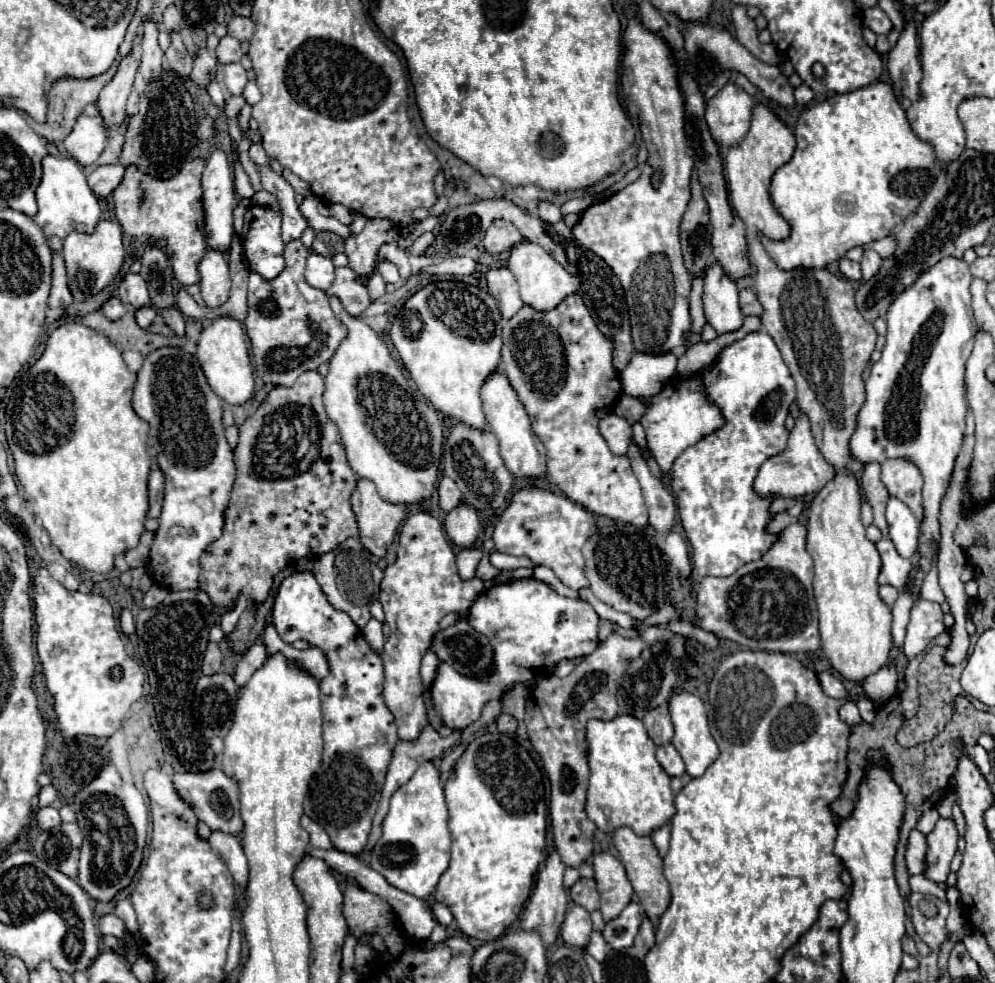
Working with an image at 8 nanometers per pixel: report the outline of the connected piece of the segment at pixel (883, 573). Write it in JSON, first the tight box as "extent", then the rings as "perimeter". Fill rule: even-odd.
{"extent":[877,538,913,588],"perimeter":[[[889,538],[879,540],[877,550],[881,554],[881,570],[879,570],[879,578],[877,578],[879,584],[891,584],[895,588],[903,586],[913,568],[913,562],[909,558],[903,558],[895,550],[895,546]]]}

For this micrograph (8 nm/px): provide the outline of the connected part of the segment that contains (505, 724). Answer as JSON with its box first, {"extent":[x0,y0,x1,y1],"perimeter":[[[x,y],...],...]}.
{"extent":[497,714,517,736],"perimeter":[[[501,714],[501,718],[497,718],[497,730],[503,732],[503,734],[509,734],[513,736],[515,730],[517,730],[517,720],[511,716],[511,714]]]}

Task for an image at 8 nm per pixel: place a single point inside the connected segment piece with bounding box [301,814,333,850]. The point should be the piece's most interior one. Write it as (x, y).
(319, 839)

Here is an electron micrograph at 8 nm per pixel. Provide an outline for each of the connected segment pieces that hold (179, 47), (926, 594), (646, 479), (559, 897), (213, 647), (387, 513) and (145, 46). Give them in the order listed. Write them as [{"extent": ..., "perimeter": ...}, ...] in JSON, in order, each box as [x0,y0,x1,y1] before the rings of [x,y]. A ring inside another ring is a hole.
[{"extent":[165,32,193,76],"perimeter":[[[177,32],[171,34],[171,46],[165,52],[165,66],[175,70],[179,76],[189,76],[191,74],[191,66],[193,66],[193,58],[191,54],[185,50],[181,36]]]},{"extent":[921,562,945,602],"perimeter":[[[933,562],[933,570],[927,574],[923,586],[921,586],[921,598],[925,600],[933,600],[933,602],[945,602],[945,596],[937,584],[937,570],[935,570],[935,562]]]},{"extent":[629,444,675,534],"perimeter":[[[637,444],[629,446],[629,458],[633,462],[633,472],[639,478],[639,484],[643,488],[643,496],[645,496],[645,504],[649,508],[649,524],[651,528],[661,534],[667,532],[673,522],[675,522],[675,498],[671,496],[671,492],[667,488],[661,486],[661,482],[649,472],[649,466],[643,458],[639,458],[639,448]]]},{"extent":[519,850,569,946],"perimeter":[[[553,850],[543,870],[539,872],[533,896],[519,920],[519,926],[525,930],[541,930],[541,936],[545,938],[547,946],[555,942],[559,926],[565,918],[565,910],[569,906],[567,890],[563,888],[563,872],[565,862],[557,854],[557,850]]]},{"extent":[201,642,221,674],"perimeter":[[[209,642],[207,650],[205,650],[205,658],[201,664],[201,672],[203,674],[215,674],[221,666],[221,650],[217,646],[217,642]]]},{"extent":[351,478,405,558],"perimeter":[[[359,478],[351,494],[353,512],[357,516],[359,538],[363,546],[377,558],[383,558],[393,542],[401,522],[405,520],[405,506],[383,500],[373,482]]]},{"extent":[139,18,163,80],"perimeter":[[[151,18],[145,22],[145,34],[143,34],[143,44],[141,44],[141,66],[139,72],[143,74],[145,80],[149,78],[159,78],[161,74],[161,62],[163,62],[163,50],[157,42],[159,36],[159,24],[153,22]]]}]

